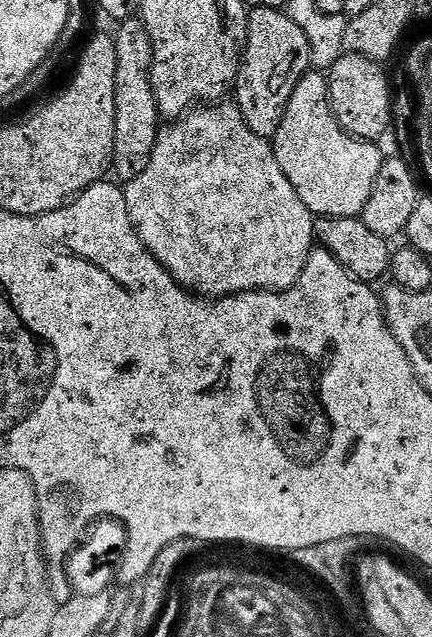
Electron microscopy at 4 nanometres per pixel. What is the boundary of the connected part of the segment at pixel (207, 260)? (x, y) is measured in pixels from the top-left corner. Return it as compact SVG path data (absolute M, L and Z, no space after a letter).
M223 101L218 105L200 105L188 111L183 118L168 122L159 132L157 145L153 149L153 157L149 157L149 165L145 173L141 173L136 179L126 184L123 196L143 245L150 249L154 259L178 281L184 291L213 299L222 299L224 295L240 295L242 291L288 291L303 275L307 258L311 256L316 246L315 219L311 210L305 205L305 201L297 197L297 189L289 185L289 177L285 177L277 161L274 146L268 140L257 137L257 133L249 129L238 106L234 102L227 102Z

